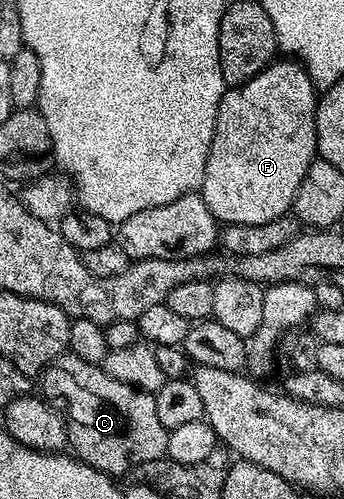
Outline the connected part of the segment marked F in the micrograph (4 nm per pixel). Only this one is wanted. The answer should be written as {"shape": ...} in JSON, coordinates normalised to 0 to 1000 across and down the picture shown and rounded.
{"shape":[[[849,116],[805,118],[712,168],[666,174],[642,190],[587,371],[593,409],[631,443],[651,449],[770,449],[840,431],[866,373],[922,311],[922,198],[924,184],[907,158]]]}

